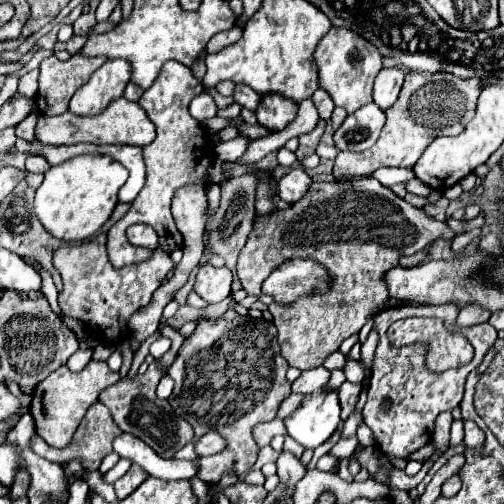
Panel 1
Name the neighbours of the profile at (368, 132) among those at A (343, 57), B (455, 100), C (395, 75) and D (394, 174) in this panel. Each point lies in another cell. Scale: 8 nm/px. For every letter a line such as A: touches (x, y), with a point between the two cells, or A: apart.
A: touches (361, 107)
B: touches (373, 144)
C: touches (378, 105)
D: apart

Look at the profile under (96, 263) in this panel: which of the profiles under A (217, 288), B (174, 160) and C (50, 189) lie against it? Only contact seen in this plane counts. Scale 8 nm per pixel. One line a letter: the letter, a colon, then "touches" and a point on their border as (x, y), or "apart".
A: apart
B: touches (135, 245)
C: touches (90, 237)

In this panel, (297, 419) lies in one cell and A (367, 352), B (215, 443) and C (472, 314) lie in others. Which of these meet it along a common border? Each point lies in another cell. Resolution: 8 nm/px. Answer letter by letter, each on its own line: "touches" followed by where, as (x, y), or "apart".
A: apart
B: apart
C: apart

